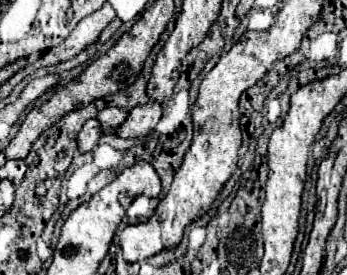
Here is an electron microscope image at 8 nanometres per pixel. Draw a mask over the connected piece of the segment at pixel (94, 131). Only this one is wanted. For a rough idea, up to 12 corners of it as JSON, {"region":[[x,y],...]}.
{"region":[[88,120],[78,134],[78,150],[90,152],[98,142],[100,124]]}

